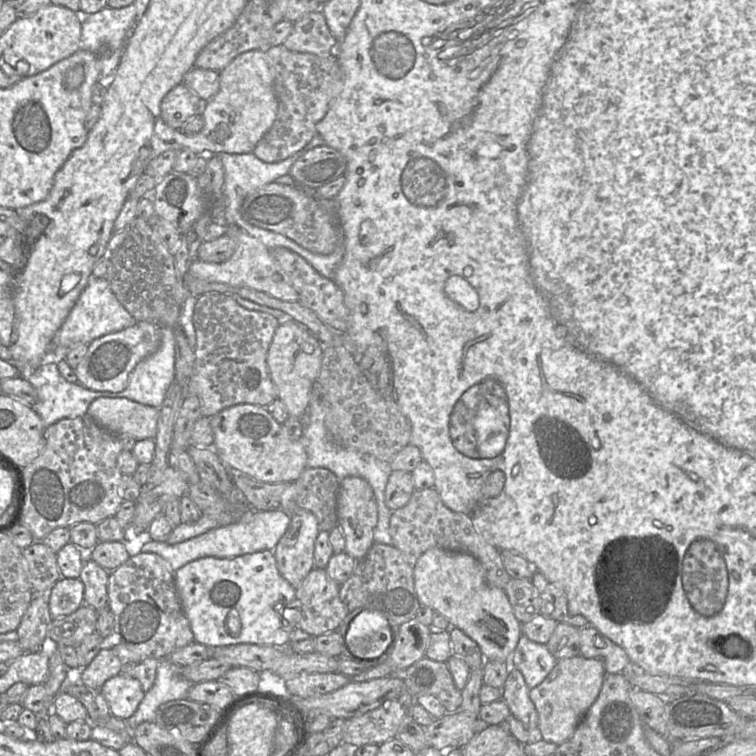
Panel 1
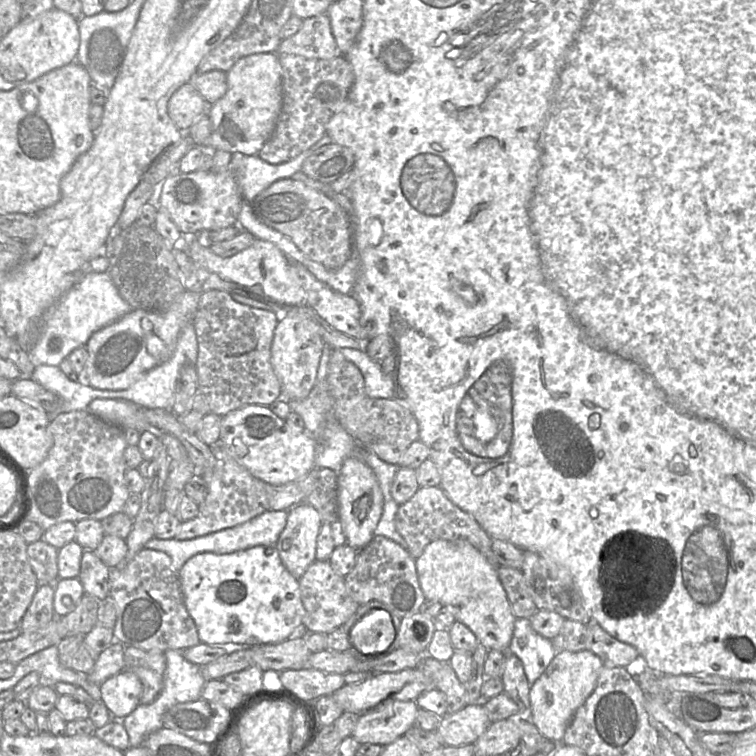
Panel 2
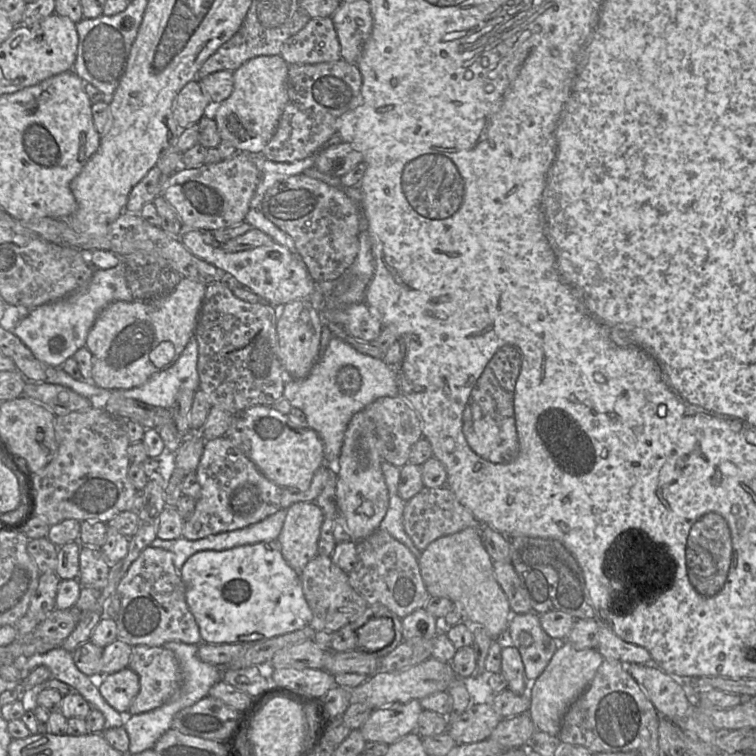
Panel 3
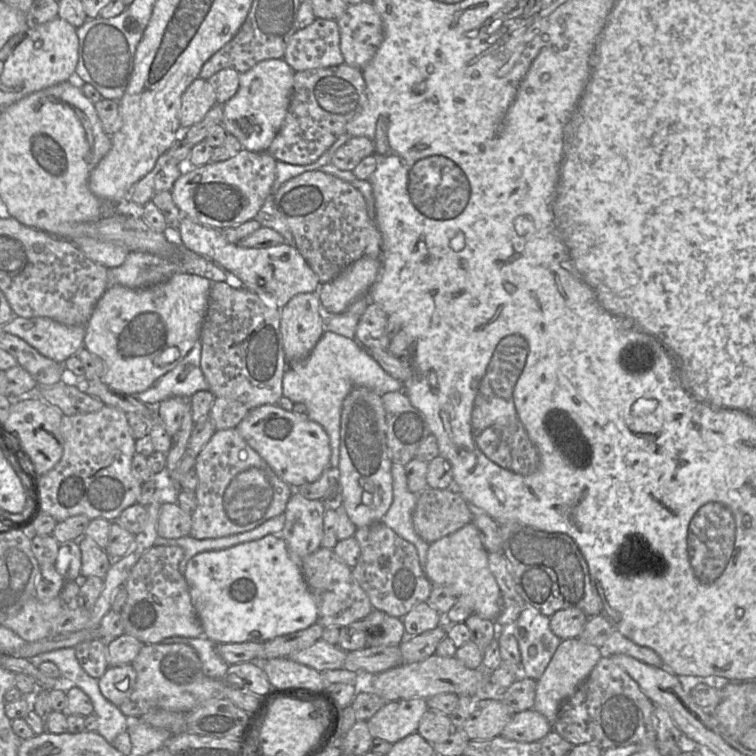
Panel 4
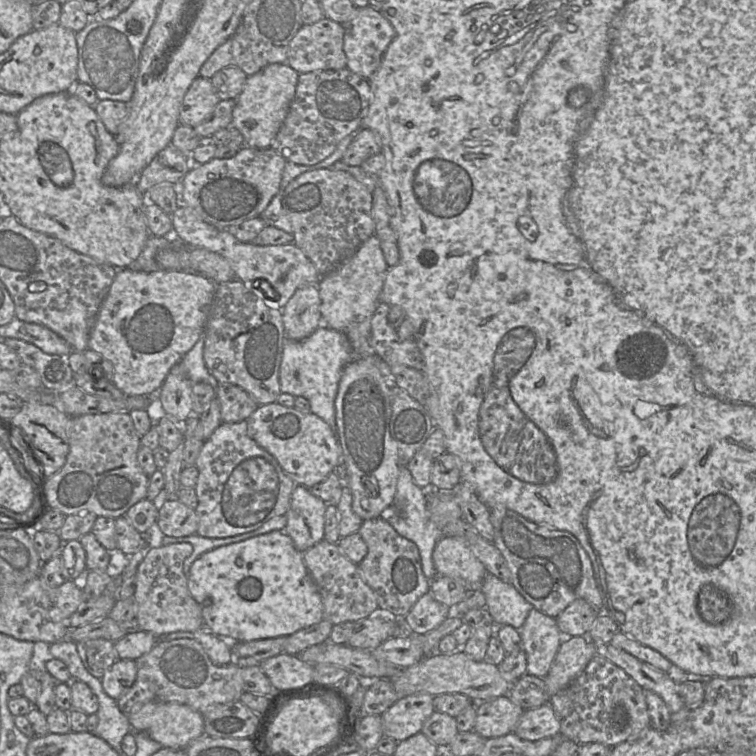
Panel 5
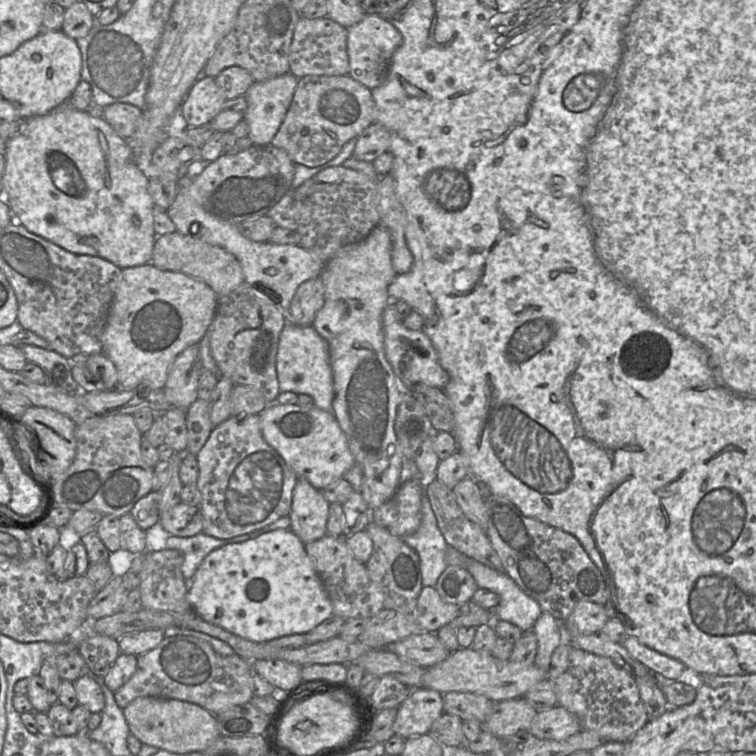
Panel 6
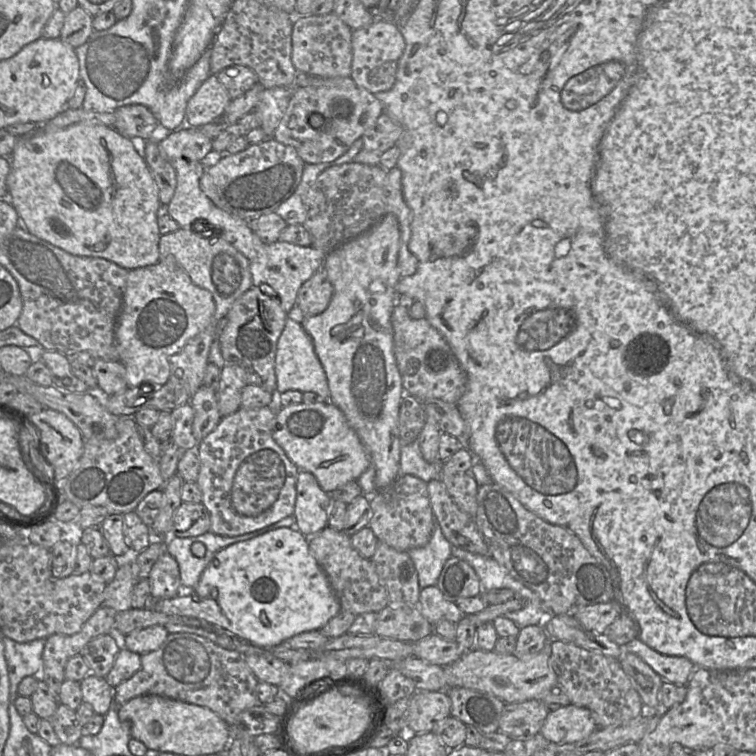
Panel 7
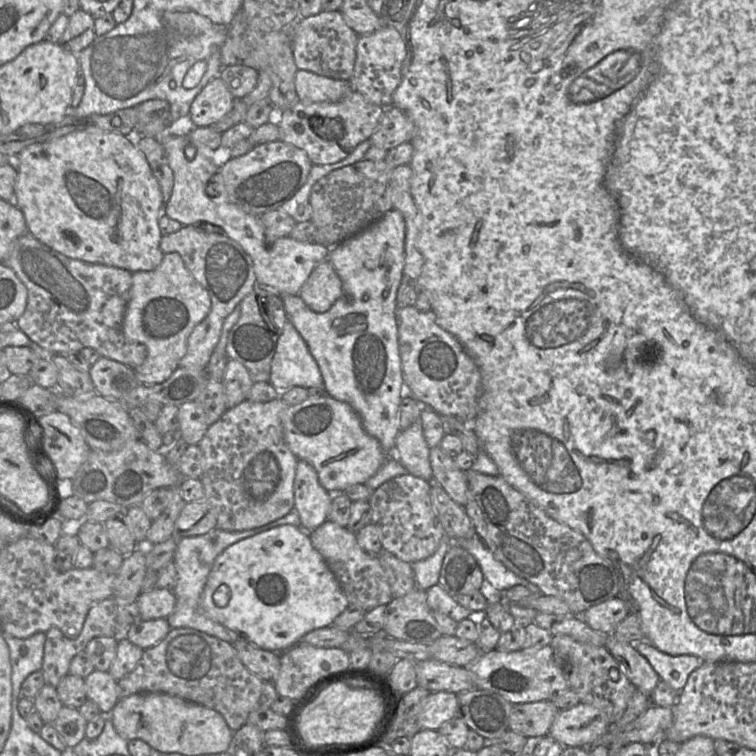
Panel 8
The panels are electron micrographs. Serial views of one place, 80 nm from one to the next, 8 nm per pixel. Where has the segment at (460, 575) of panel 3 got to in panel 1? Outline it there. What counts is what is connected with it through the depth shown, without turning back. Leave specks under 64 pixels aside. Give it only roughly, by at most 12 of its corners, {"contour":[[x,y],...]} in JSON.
{"contour":[[433,547],[413,576],[420,606],[510,662],[522,635],[474,556]]}

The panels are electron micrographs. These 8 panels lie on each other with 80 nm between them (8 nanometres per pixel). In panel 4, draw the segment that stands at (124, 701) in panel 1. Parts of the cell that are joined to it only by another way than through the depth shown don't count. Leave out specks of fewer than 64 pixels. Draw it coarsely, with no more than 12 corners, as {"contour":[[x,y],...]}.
{"contour":[[131,664],[108,667],[98,679],[103,696],[119,707],[132,694]]}

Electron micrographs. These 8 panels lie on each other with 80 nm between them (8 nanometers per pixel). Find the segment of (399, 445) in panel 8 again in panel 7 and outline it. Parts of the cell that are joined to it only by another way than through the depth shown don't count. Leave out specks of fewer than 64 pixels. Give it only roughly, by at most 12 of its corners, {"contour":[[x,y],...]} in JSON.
{"contour":[[418,439],[402,445],[400,474],[440,480],[440,462],[427,462]]}

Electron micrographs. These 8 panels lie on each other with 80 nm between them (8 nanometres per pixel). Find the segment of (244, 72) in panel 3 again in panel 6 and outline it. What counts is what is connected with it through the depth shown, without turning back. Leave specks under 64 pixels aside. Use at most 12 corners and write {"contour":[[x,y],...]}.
{"contour":[[299,78],[254,82],[243,120],[255,146],[271,144]]}

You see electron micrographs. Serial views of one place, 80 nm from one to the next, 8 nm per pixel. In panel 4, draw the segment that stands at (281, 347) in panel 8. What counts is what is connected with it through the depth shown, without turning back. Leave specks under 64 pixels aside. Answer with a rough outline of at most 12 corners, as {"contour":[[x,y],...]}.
{"contour":[[325,331],[287,362],[282,393],[303,403],[340,458],[343,401],[355,387],[402,391],[356,339]]}

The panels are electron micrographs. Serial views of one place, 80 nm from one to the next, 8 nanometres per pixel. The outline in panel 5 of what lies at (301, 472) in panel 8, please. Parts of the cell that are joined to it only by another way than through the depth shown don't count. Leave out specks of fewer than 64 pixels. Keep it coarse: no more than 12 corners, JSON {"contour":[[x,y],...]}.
{"contour":[[293,489],[283,530],[300,552],[324,539],[327,504]]}

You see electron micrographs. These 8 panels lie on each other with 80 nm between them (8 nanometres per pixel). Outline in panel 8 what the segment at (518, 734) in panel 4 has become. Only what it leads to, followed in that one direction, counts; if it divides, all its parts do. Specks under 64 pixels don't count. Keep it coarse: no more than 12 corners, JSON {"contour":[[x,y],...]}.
{"contour":[[585,703],[560,710],[548,735],[589,746],[608,731],[607,714]]}

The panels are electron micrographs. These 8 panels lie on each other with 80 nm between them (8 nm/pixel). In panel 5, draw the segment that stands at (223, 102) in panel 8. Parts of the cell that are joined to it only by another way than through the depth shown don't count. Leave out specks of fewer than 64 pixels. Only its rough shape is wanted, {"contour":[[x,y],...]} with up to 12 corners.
{"contour":[[200,75],[186,92],[179,125],[196,127],[220,102]]}

